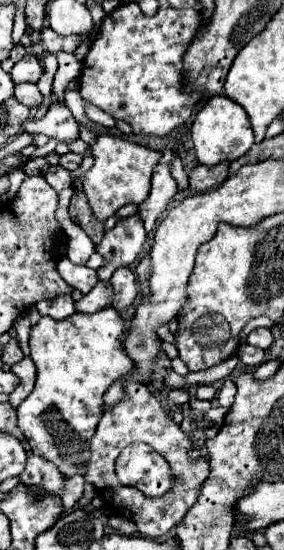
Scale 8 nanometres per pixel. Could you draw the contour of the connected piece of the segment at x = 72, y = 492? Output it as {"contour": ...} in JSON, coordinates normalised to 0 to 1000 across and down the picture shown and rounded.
{"contour":[[[292,867],[236,871],[236,885],[222,889],[222,900],[208,900],[208,907],[222,911],[222,922],[236,929],[250,929],[257,918],[292,904],[292,885],[299,885],[299,871]]]}

